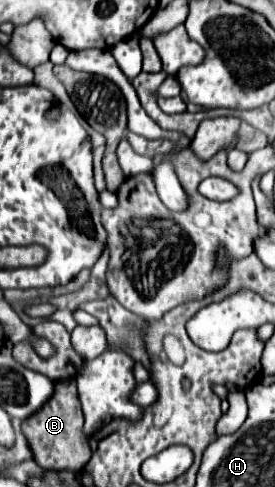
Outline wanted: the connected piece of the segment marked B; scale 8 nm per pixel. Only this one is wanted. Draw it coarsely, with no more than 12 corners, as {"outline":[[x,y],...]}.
{"outline":[[77,385],[22,424],[43,469],[79,471],[91,457]]}

